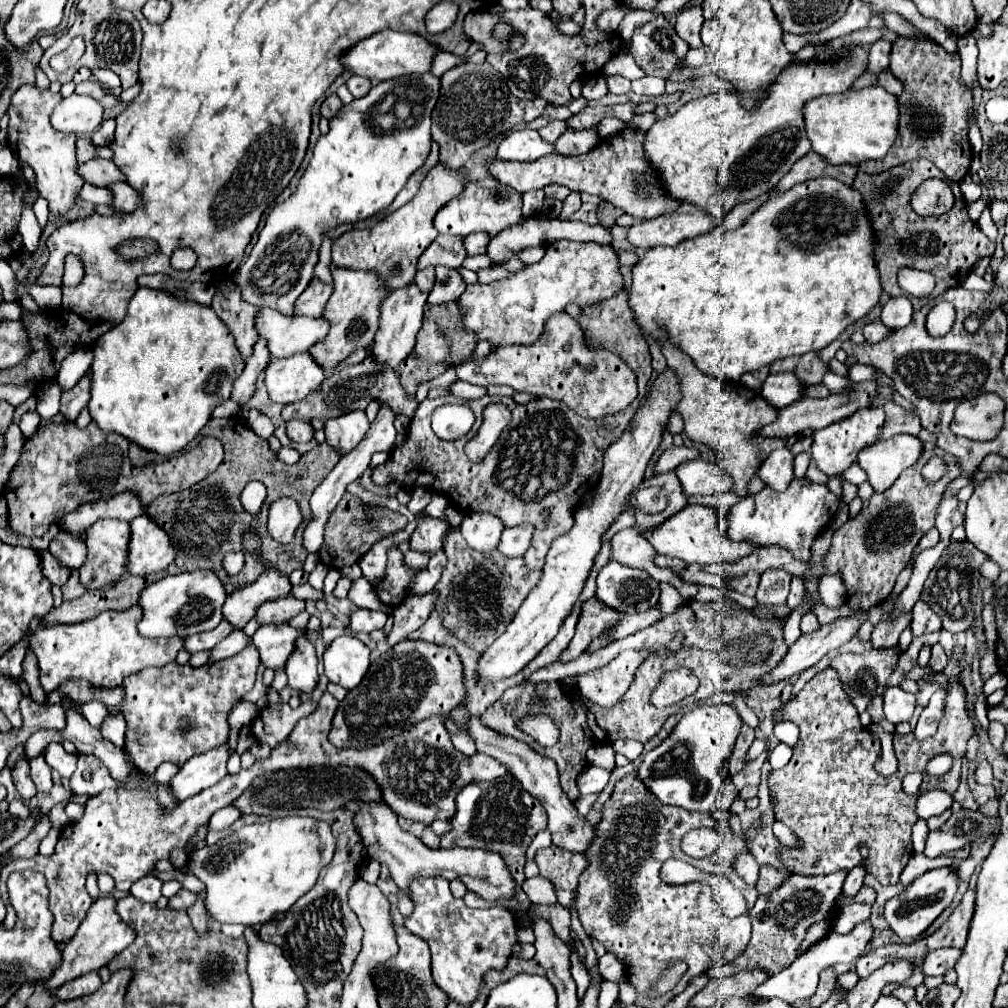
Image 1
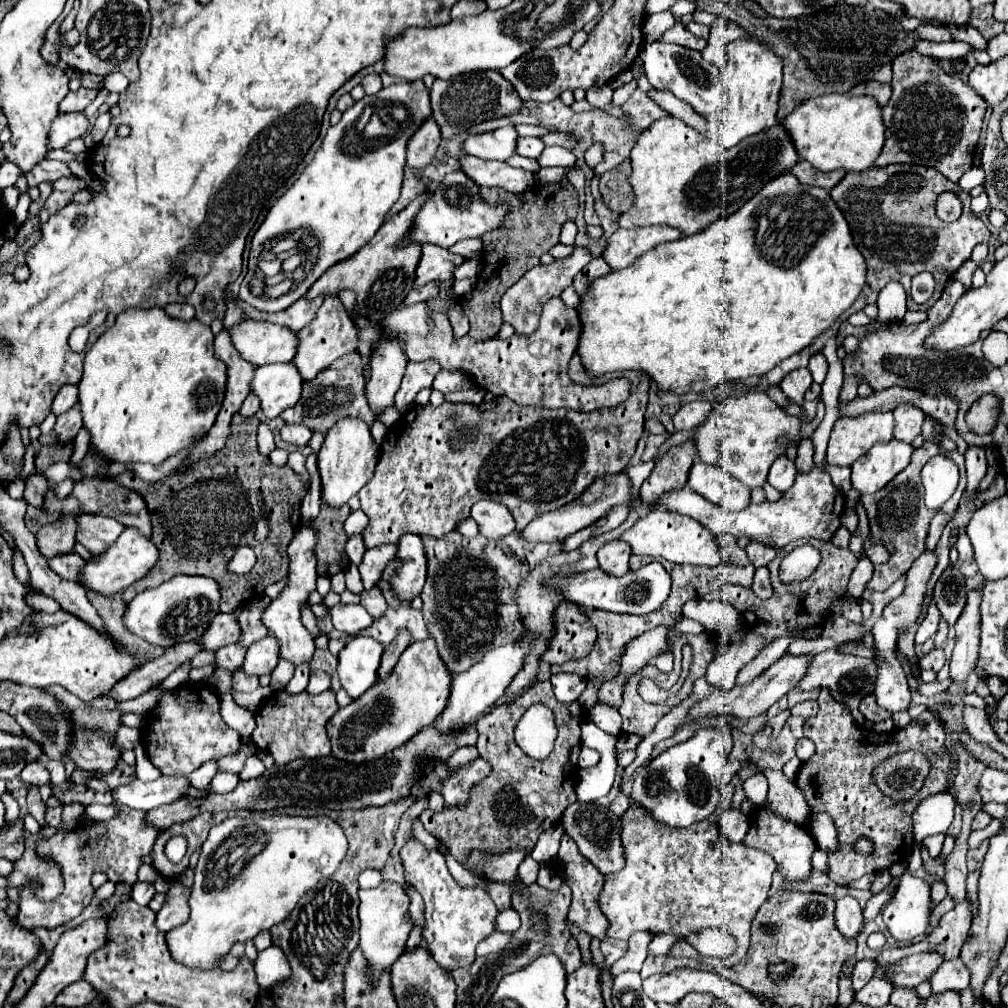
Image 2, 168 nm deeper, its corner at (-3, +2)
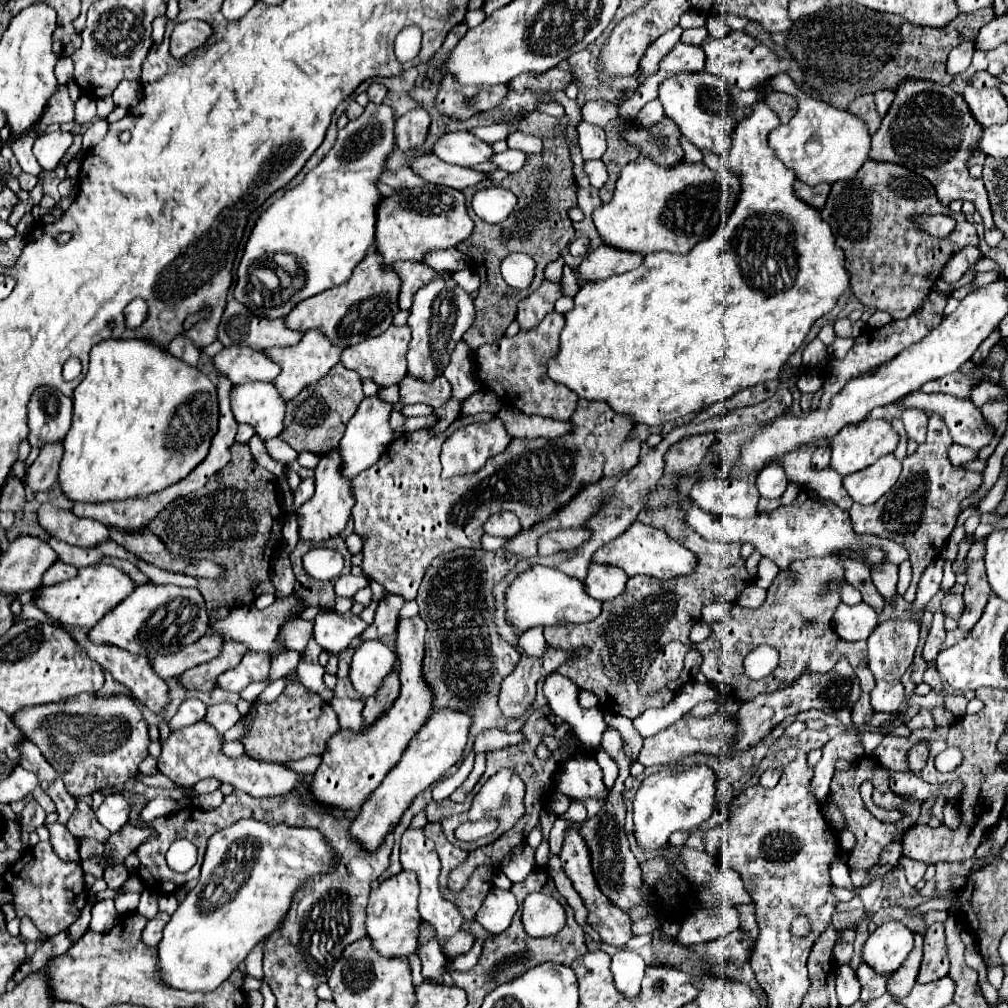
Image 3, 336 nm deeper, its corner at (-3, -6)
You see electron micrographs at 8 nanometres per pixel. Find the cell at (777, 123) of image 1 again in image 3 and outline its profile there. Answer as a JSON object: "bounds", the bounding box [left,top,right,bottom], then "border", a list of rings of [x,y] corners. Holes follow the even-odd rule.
{"bounds":[593,157,741,255],"border":[[[637,157],[635,161],[623,167],[621,177],[617,179],[615,185],[613,199],[609,203],[601,203],[593,211],[593,223],[603,243],[609,247],[623,249],[629,253],[639,253],[639,255],[647,255],[655,251],[671,251],[683,255],[689,253],[699,241],[711,237],[721,217],[721,207],[719,207],[721,199],[725,199],[725,195],[731,195],[731,191],[733,193],[737,191],[739,195],[739,189],[741,185],[737,177],[731,175],[727,169],[711,171],[703,163],[687,163],[687,161],[681,161],[681,165],[677,167],[661,167],[655,165],[651,159]]]}

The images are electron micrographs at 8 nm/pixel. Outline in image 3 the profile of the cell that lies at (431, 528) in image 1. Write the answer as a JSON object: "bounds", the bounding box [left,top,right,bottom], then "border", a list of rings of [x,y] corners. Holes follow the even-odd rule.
{"bounds":[359,595,405,641],"border":[[[387,595],[377,611],[375,611],[375,621],[363,631],[361,639],[359,641],[367,641],[367,639],[383,639],[387,635],[393,635],[395,633],[395,625],[397,625],[397,619],[399,619],[399,611],[403,607],[405,599],[401,599],[399,595]]]}

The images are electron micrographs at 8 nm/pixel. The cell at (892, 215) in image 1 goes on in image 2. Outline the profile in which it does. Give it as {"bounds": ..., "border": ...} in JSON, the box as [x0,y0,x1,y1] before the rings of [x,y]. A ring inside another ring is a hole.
{"bounds":[831,165,991,309],"border":[[[889,165],[889,167],[869,167],[861,173],[847,173],[837,187],[831,189],[837,205],[845,211],[849,227],[853,231],[855,245],[861,249],[867,261],[867,285],[881,291],[891,279],[899,281],[907,293],[911,287],[911,277],[921,271],[929,271],[935,277],[935,295],[925,303],[925,309],[933,305],[945,283],[953,279],[957,269],[971,259],[973,247],[977,243],[989,243],[991,231],[981,219],[975,219],[969,203],[971,195],[959,187],[959,183],[949,181],[933,167],[925,165]],[[931,187],[951,187],[963,201],[963,215],[955,223],[945,223],[937,217],[935,207],[931,207]]]}

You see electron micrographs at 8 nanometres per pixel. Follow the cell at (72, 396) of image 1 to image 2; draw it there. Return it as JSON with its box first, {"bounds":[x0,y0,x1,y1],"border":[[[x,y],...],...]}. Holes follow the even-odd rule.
{"bounds":[55,403,83,443],"border":[[[75,403],[69,411],[65,411],[63,415],[57,417],[57,423],[55,423],[57,441],[59,441],[59,443],[67,443],[67,441],[75,439],[75,435],[79,433],[81,427],[83,427],[81,407],[79,407],[79,403]]]}

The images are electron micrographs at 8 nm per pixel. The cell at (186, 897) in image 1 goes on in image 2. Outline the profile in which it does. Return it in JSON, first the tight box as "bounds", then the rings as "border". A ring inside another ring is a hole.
{"bounds":[157,883,189,931],"border":[[[173,883],[167,891],[165,903],[161,911],[157,913],[157,929],[159,931],[171,931],[175,927],[181,927],[189,919],[189,889],[185,889],[181,883]]]}

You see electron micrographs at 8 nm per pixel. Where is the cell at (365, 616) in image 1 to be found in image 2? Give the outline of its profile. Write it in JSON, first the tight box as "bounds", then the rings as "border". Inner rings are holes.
{"bounds":[329,603,375,635],"border":[[[339,603],[329,613],[333,617],[333,627],[347,633],[347,635],[357,635],[375,621],[361,603],[359,605]]]}

